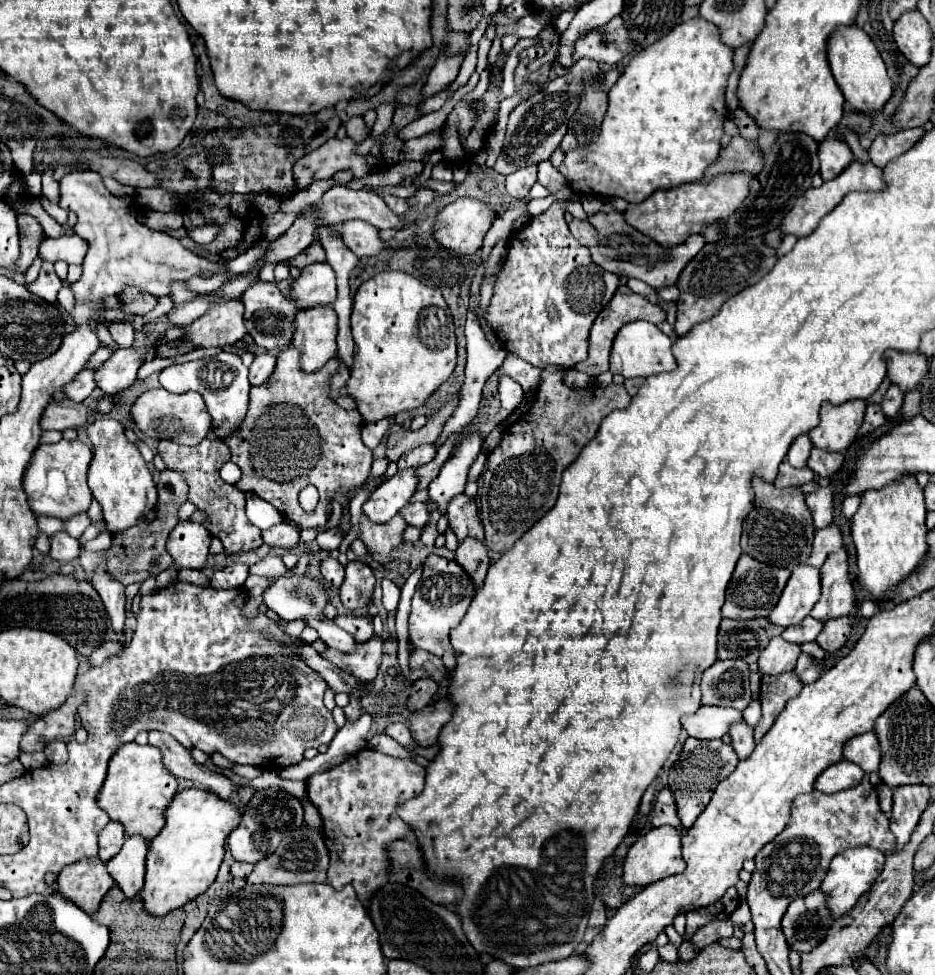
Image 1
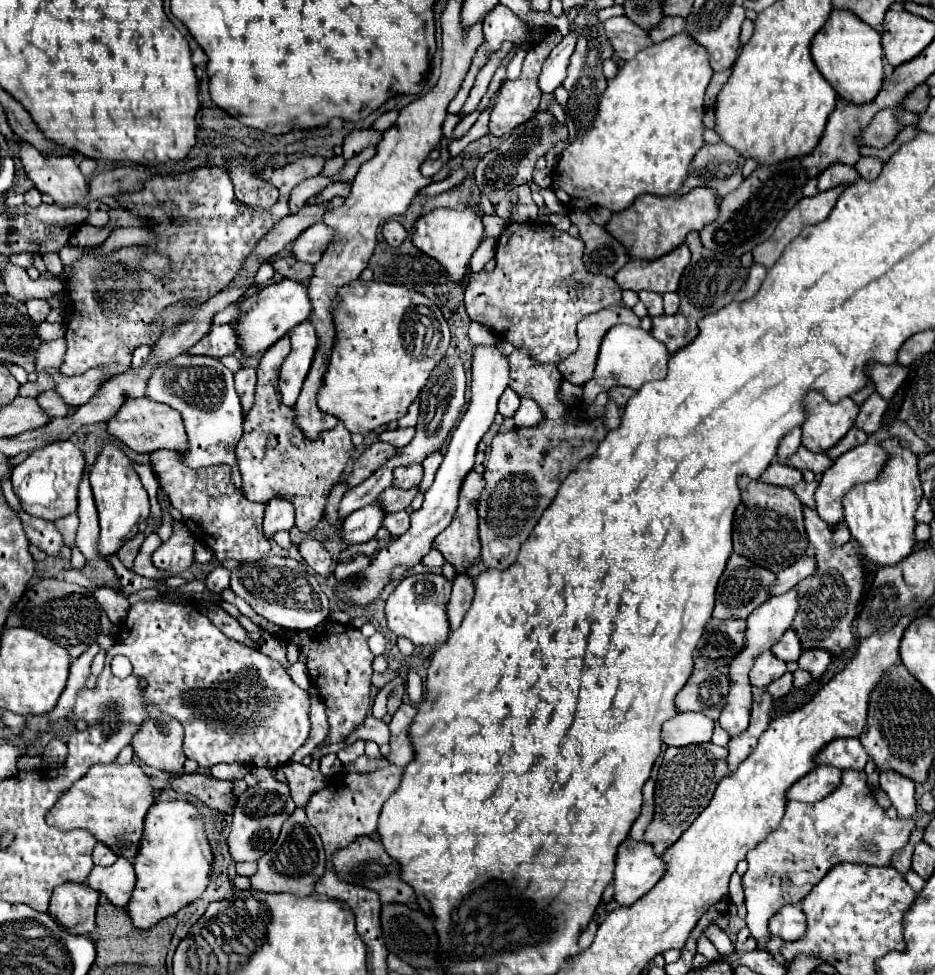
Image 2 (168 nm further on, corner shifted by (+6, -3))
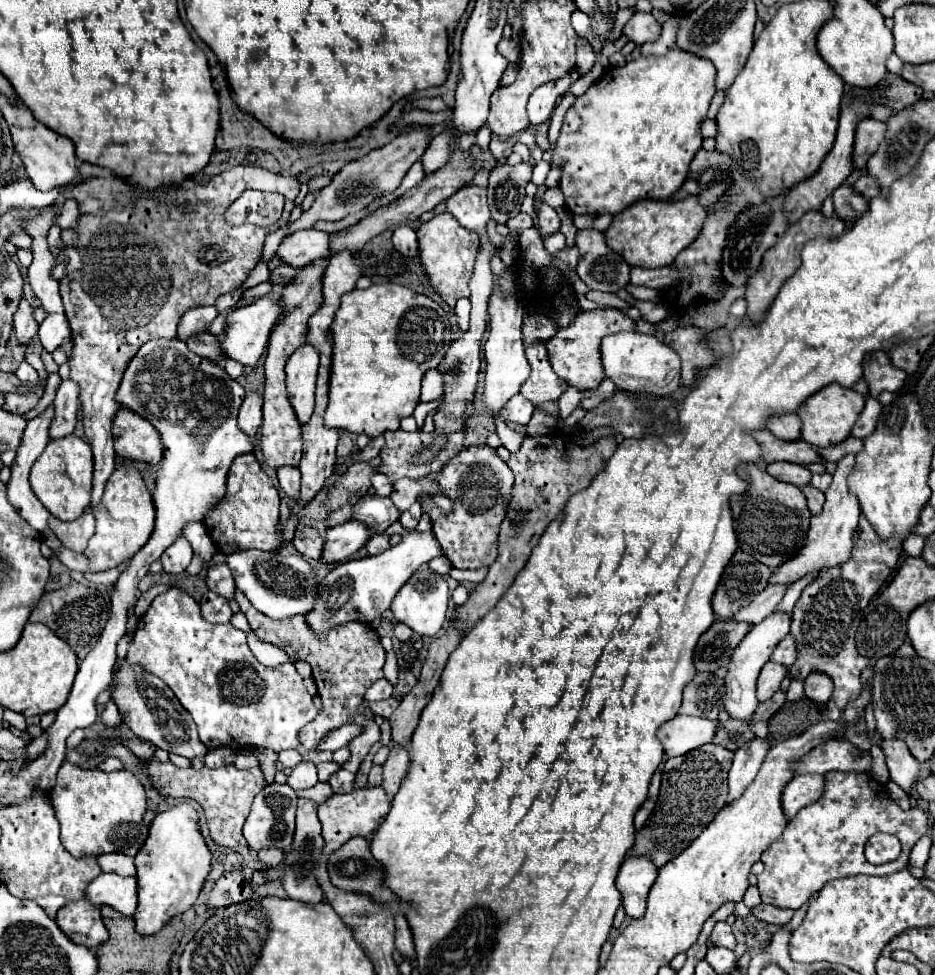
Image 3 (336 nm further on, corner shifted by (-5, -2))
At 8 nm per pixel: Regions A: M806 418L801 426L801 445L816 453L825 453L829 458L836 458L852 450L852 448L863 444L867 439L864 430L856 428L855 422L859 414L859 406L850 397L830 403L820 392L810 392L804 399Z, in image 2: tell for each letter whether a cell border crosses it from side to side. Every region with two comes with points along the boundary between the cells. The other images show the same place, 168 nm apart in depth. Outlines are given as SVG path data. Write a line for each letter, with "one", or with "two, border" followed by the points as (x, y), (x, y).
A: two, border (854, 426), (839, 441), (824, 452)

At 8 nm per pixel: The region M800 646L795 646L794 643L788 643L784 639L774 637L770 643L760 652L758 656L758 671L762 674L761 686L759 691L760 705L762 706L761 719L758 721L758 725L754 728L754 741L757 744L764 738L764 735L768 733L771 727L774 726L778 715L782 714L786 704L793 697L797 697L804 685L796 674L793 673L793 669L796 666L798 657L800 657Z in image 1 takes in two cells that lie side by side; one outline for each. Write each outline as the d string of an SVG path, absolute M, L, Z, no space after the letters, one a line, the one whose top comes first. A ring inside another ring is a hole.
M781 636L774 637L758 656L758 671L762 676L793 671L801 654L800 649L800 646L784 641Z
M793 671L780 675L764 675L761 677L759 691L760 705L762 706L761 719L754 728L754 741L757 744L774 726L778 715L782 714L786 704L793 697L797 697L804 685Z

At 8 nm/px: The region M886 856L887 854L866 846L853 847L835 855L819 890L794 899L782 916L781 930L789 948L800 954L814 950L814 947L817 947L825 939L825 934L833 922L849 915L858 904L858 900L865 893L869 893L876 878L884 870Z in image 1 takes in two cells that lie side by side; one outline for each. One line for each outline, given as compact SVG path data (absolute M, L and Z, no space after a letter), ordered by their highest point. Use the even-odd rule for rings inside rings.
M861 846L853 847L849 850L841 851L841 854L835 855L830 862L829 871L819 891L825 895L825 903L830 911L833 920L846 917L856 907L858 900L869 893L876 878L882 874L887 854L881 851L873 850L871 847Z
M816 890L790 903L782 916L781 930L791 950L808 953L825 939L834 922L825 899L825 895Z

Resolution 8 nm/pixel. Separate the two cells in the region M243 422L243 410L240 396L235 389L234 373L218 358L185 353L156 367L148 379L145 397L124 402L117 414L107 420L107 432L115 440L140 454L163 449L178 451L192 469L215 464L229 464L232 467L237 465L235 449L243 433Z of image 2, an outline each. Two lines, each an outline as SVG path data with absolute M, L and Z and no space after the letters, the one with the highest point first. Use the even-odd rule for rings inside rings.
M185 353L166 362L163 366L156 367L148 379L145 397L153 402L170 405L173 410L178 410L184 419L184 427L188 437L188 448L183 453L183 460L190 468L201 468L215 464L237 465L235 449L242 436L244 422L240 396L236 393L234 373L229 370L218 358Z
M147 397L130 399L124 402L120 410L117 411L117 414L112 415L112 418L107 420L107 426L107 432L109 432L112 437L115 437L115 440L122 442L125 446L128 446L130 450L140 454L163 449L175 450L183 454L188 448L188 437L184 427L184 419L181 418L180 412L173 410L170 405L153 402L153 400Z

